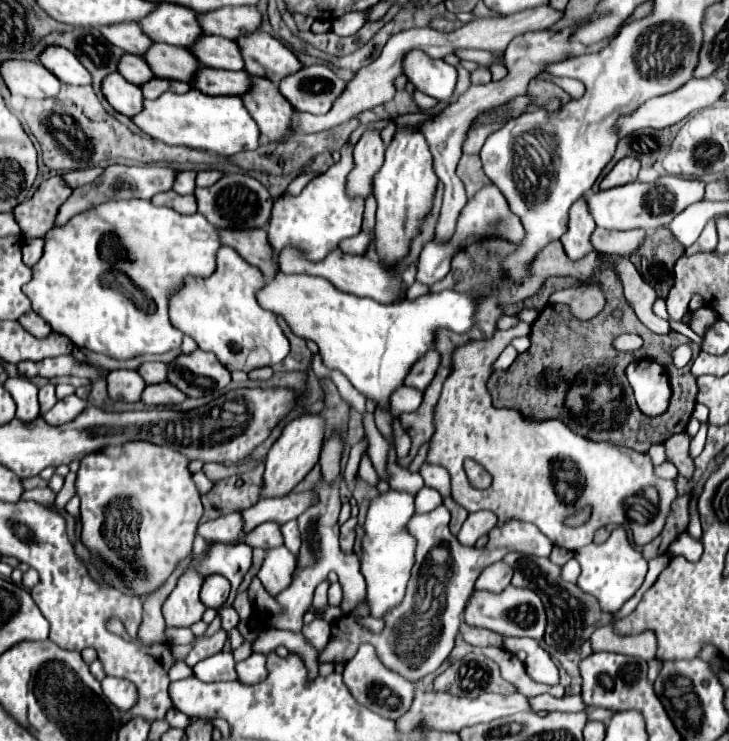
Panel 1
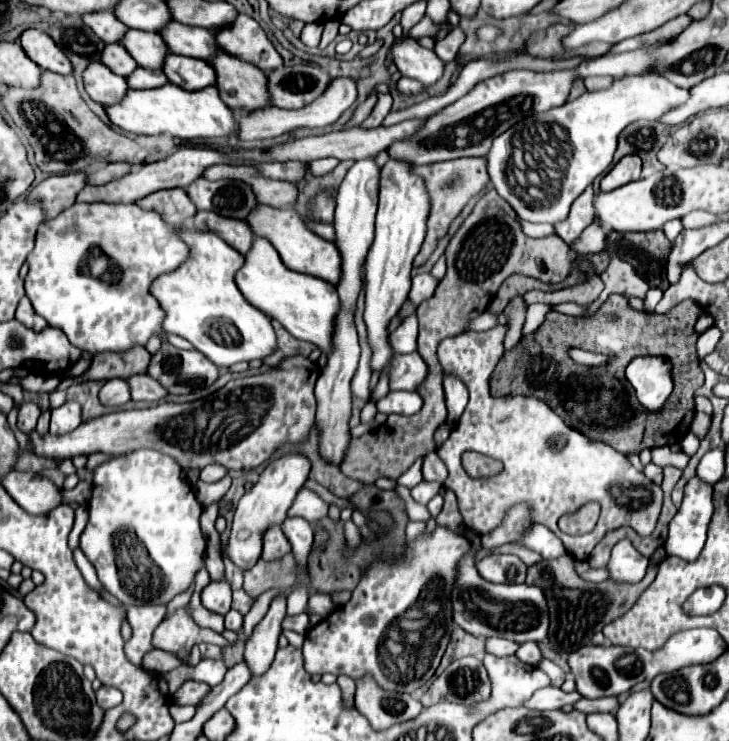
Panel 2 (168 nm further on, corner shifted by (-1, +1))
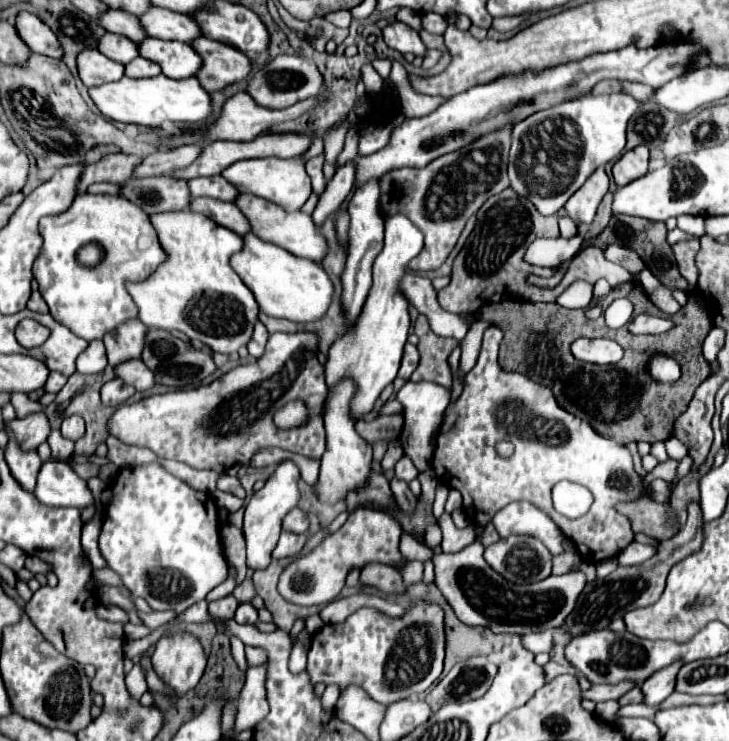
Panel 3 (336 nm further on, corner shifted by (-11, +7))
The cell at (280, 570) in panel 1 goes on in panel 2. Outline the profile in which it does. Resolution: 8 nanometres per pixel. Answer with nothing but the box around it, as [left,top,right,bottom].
[243,596,285,676]

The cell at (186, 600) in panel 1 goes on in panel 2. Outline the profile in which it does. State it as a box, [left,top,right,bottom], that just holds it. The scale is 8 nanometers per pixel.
[153,608,229,664]

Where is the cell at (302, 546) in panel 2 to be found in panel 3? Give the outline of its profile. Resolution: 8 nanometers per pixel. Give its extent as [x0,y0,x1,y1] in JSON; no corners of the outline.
[283,508,309,534]

